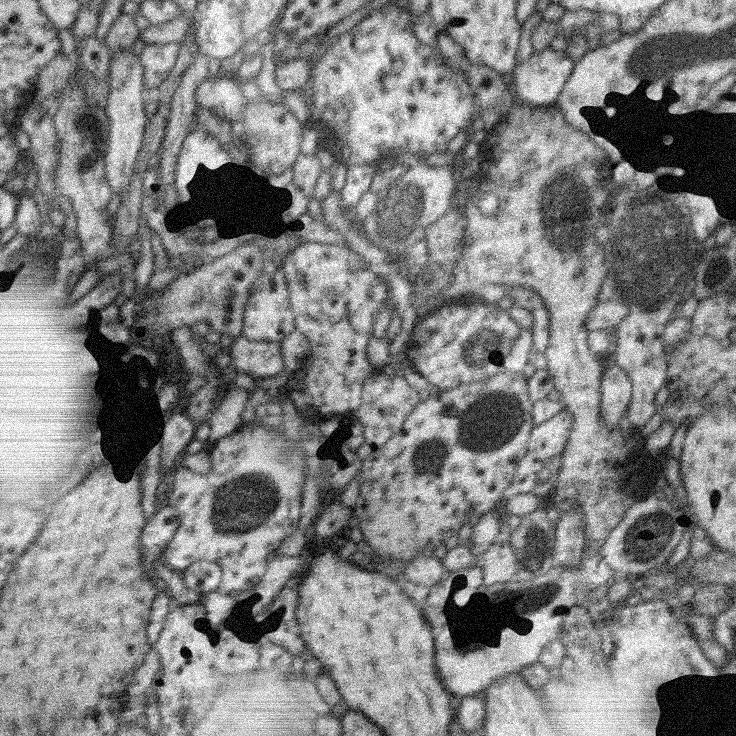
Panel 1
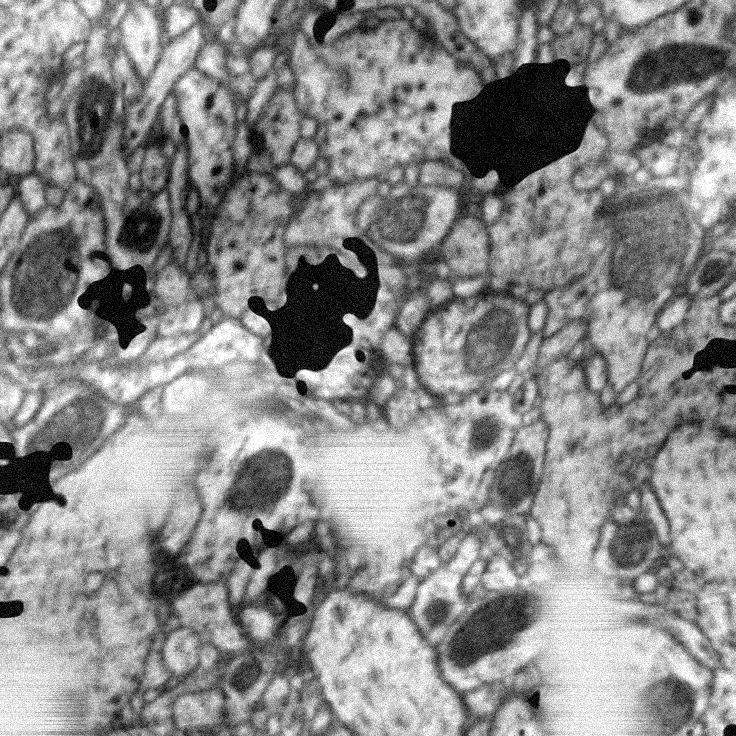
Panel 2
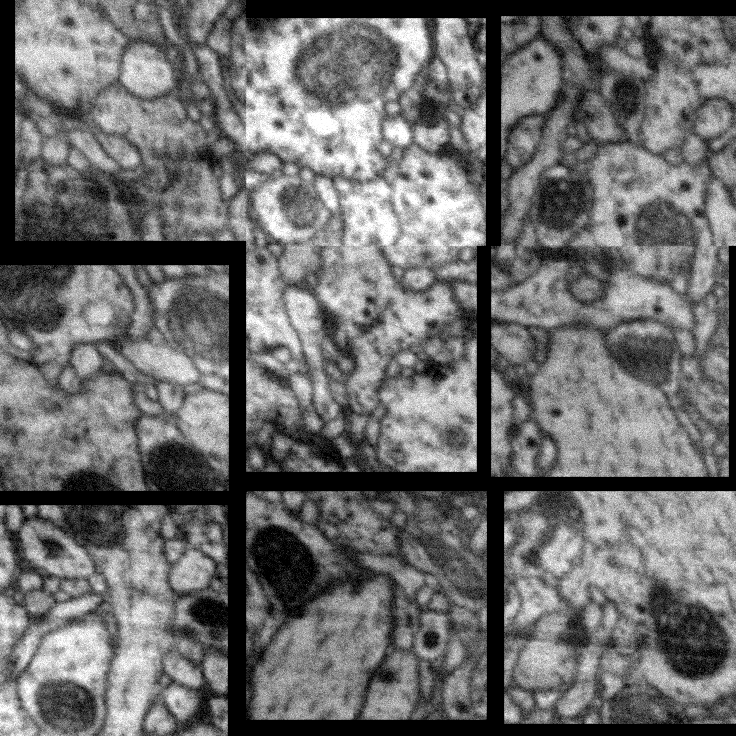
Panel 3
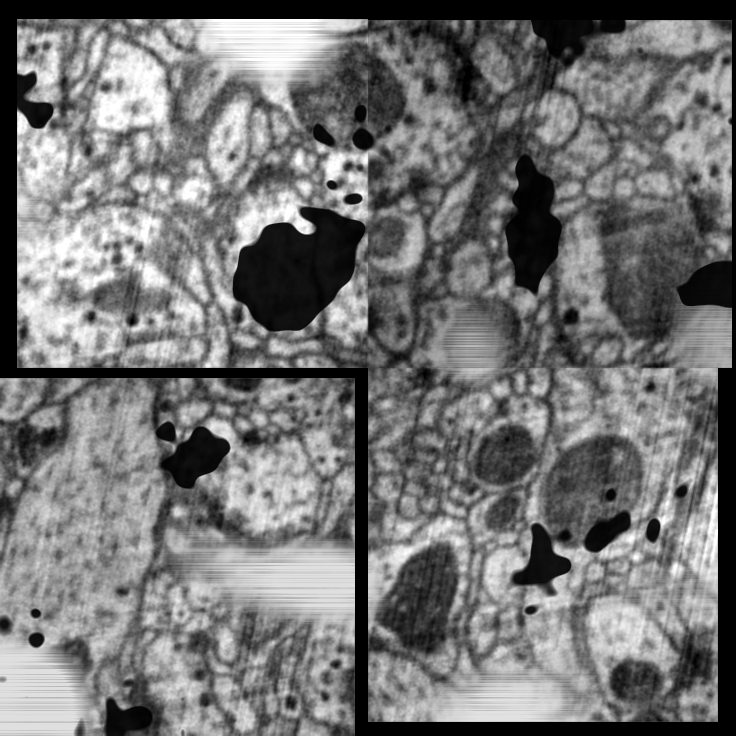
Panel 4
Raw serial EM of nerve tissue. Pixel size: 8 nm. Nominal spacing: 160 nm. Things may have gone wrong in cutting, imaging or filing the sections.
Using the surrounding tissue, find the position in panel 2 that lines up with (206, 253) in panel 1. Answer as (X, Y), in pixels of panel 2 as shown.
(200, 248)

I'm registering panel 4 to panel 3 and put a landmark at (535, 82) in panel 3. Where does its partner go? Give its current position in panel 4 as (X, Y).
(181, 130)

